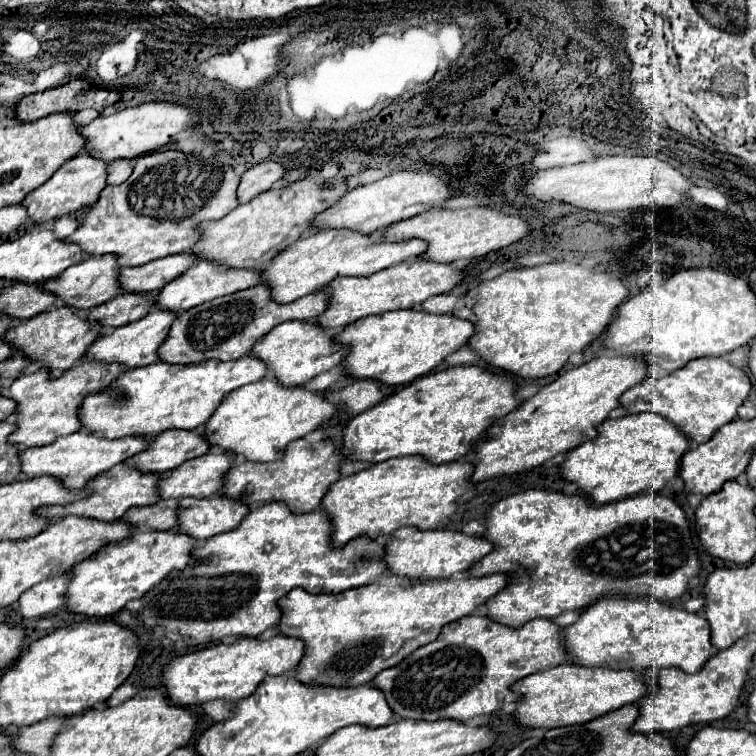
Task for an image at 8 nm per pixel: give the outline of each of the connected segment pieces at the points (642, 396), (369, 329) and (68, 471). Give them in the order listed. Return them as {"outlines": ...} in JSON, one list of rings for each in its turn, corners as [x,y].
{"outlines":[[[[704,356],[690,360],[686,368],[680,368],[662,378],[644,380],[642,384],[624,392],[626,396],[620,400],[630,414],[654,412],[658,416],[664,416],[678,428],[682,428],[690,440],[702,444],[708,442],[716,430],[736,418],[736,412],[748,398],[750,390],[752,382],[742,368],[734,366],[726,358]]],[[[408,308],[366,316],[364,320],[342,328],[336,334],[336,340],[350,344],[350,352],[344,358],[344,364],[348,366],[346,372],[350,376],[378,380],[386,386],[400,386],[436,370],[450,354],[466,346],[474,332],[476,326],[470,320]]],[[[80,430],[72,436],[66,436],[66,438],[60,438],[48,446],[38,446],[38,448],[26,448],[20,452],[20,460],[22,460],[22,472],[28,476],[28,478],[34,478],[34,476],[44,476],[44,474],[50,474],[50,476],[56,476],[56,478],[62,478],[64,484],[68,488],[84,488],[88,484],[88,480],[94,480],[96,476],[100,476],[102,472],[110,470],[112,466],[144,452],[148,446],[150,446],[150,438],[146,436],[124,436],[124,438],[114,438],[114,440],[108,440],[104,436],[96,436],[94,432],[90,430]]]]}

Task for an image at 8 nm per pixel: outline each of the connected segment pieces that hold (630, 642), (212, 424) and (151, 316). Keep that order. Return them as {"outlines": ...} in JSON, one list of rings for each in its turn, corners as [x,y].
{"outlines":[[[[602,598],[588,606],[580,618],[564,628],[566,648],[570,650],[570,658],[576,664],[584,666],[618,666],[618,668],[670,668],[678,666],[688,674],[700,672],[704,664],[710,660],[712,654],[716,654],[716,648],[712,644],[712,632],[708,620],[698,612],[688,612],[682,608],[676,608],[672,604],[656,602],[654,598]]],[[[264,376],[258,382],[246,384],[224,398],[220,410],[212,414],[204,436],[212,446],[242,454],[252,462],[272,462],[284,456],[284,448],[306,434],[314,432],[322,422],[336,414],[336,404],[328,402],[324,394],[312,392],[306,386],[284,386],[274,376]]],[[[154,308],[144,318],[102,334],[100,340],[96,340],[96,344],[92,344],[92,348],[88,348],[86,356],[88,358],[94,358],[94,360],[102,360],[102,362],[122,362],[128,368],[154,364],[154,362],[160,360],[158,358],[158,348],[164,342],[164,338],[168,336],[170,326],[172,326],[174,320],[176,320],[176,312]]]]}

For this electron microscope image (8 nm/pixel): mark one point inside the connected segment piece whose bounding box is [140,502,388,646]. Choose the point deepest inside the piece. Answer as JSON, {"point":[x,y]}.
{"point":[233,590]}

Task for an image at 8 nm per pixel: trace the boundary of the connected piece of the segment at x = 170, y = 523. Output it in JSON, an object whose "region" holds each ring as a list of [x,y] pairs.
{"region":[[[162,498],[152,506],[130,508],[122,520],[142,530],[172,530],[178,526],[178,504],[176,498]]]}

